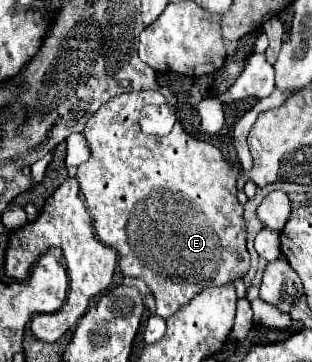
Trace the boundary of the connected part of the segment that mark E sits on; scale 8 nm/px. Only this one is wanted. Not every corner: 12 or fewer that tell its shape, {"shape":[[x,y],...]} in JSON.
{"shape":[[156,91],[84,127],[98,239],[168,319],[244,277],[240,169]]}

